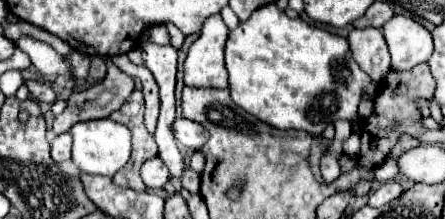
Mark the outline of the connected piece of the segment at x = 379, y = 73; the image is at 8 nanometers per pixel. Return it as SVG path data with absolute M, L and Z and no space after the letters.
M355 28L349 32L347 40L349 40L349 48L351 48L355 62L361 66L365 74L369 74L373 82L379 84L379 80L383 80L383 74L387 74L387 68L391 68L387 42L381 30L375 30L375 28L357 30Z

